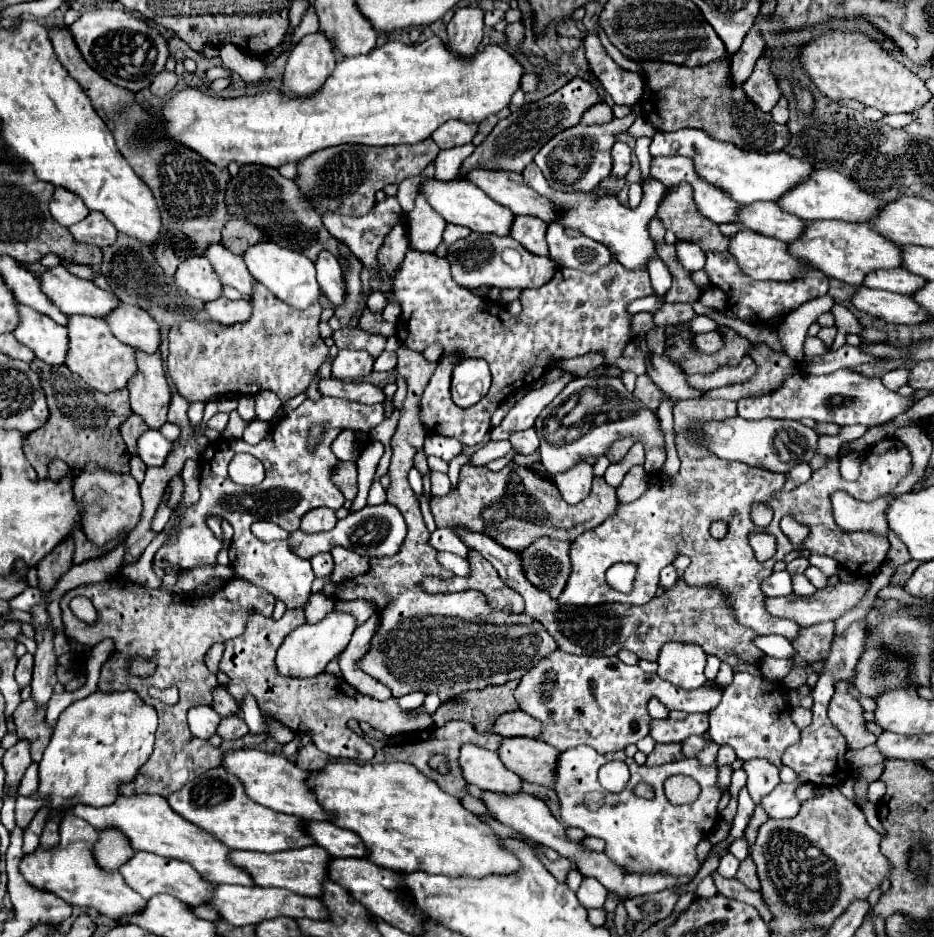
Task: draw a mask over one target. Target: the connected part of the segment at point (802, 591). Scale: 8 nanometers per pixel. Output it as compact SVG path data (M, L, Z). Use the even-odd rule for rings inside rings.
M804 574L792 576L792 586L794 592L800 596L812 596L816 592L816 588L804 578Z

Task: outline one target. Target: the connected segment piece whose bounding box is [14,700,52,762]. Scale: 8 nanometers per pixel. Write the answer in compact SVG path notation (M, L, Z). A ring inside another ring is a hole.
M32 700L20 702L20 706L14 712L14 724L18 730L20 738L32 738L32 760L40 762L44 748L48 746L50 740L50 728L44 724L44 710L42 708L32 708Z

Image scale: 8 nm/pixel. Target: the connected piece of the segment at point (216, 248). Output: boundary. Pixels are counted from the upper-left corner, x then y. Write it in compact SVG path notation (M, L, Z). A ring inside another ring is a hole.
M210 244L210 248L206 248L206 252L202 256L206 256L206 260L210 260L214 272L218 274L222 284L236 288L244 298L248 298L252 294L254 278L250 276L242 256L228 252L222 244Z

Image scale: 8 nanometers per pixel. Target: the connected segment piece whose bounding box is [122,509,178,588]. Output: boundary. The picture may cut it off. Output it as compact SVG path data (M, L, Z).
M174 509L168 524L147 546L146 550L144 550L144 554L140 556L140 560L122 566L122 576L124 576L124 578L128 578L128 580L132 580L132 582L138 582L138 584L144 584L144 586L150 586L150 588L158 588L158 586L160 586L160 578L158 578L158 576L154 574L154 570L152 570L152 562L155 553L166 542L168 530L176 523L177 515L178 511Z

